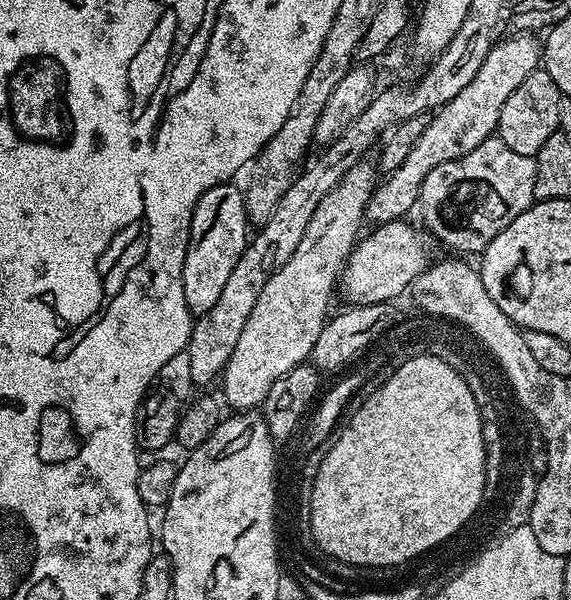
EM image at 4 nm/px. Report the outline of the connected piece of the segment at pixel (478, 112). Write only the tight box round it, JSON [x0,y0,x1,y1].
[367,34,541,224]

